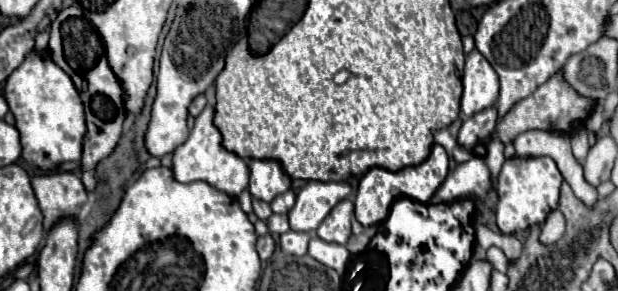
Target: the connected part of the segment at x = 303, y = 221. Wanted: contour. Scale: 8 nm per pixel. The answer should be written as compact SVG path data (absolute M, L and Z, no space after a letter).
M307 182L297 194L295 208L289 212L289 224L297 232L315 232L323 218L345 200L353 188L347 182Z

